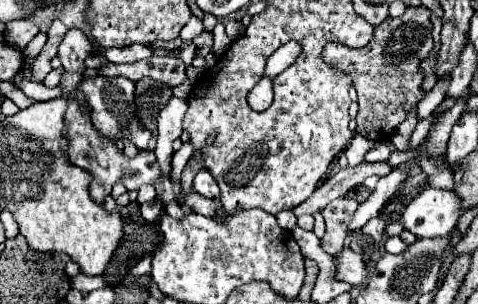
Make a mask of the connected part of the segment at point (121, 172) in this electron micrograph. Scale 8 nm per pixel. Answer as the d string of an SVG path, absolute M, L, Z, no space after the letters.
M69 104L69 112L65 118L67 118L65 134L69 136L67 156L79 168L93 172L93 176L95 176L93 184L91 184L93 200L103 202L103 198L111 192L113 184L119 180L127 186L127 190L139 190L141 184L155 184L161 178L161 168L159 168L159 162L157 162L157 156L153 150L137 150L135 158L129 158L123 150L119 152L119 148L109 138L105 138L101 132L97 132L97 128L91 124L89 116L81 116L77 104Z

